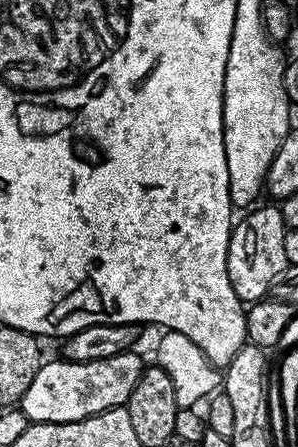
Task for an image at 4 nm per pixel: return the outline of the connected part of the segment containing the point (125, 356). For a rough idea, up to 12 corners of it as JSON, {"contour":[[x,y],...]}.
{"contour":[[136,351],[44,362],[19,400],[28,423],[72,423],[124,406]]}

